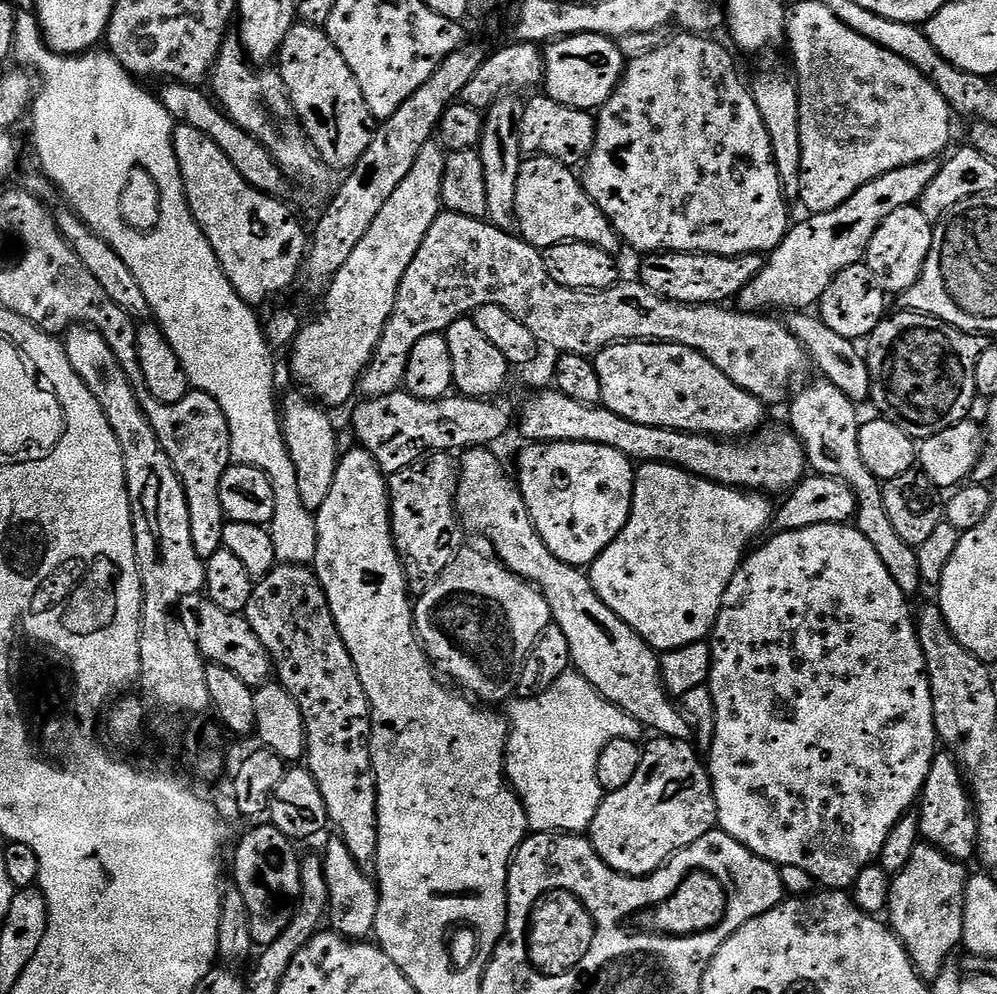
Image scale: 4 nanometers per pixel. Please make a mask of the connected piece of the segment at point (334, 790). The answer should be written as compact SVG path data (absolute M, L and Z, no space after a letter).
M277 563L269 576L255 581L243 615L268 651L275 679L302 710L306 767L318 782L329 825L336 827L335 835L359 864L371 865L378 850L372 711L315 571L302 564Z

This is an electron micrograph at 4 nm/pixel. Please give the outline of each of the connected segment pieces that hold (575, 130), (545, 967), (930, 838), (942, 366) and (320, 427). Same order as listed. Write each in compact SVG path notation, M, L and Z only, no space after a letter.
M539 94L527 105L523 105L520 114L520 150L524 154L549 156L569 166L583 165L596 141L596 116L592 112L583 112L570 106L562 106L562 102L554 102L547 94Z
M555 888L554 890L542 890L532 906L528 908L528 932L526 932L526 944L530 946L530 954L534 958L532 970L540 974L556 974L572 966L582 954L592 948L596 940L592 918L586 910L586 906L580 902L580 898L570 898L568 893Z
M938 754L932 760L930 774L926 774L924 788L918 797L920 835L927 843L961 862L971 861L976 854L978 826L968 785L953 757Z
M899 311L893 316L892 313L885 315L866 340L866 359L872 387L871 403L876 403L884 411L881 413L892 414L892 411L896 411L895 415L901 421L909 420L904 422L917 424L932 432L941 432L969 419L968 407L978 400L974 386L974 366L980 357L977 337L971 332L964 332L942 322L937 316L927 316L925 312Z
M295 391L282 400L284 441L294 462L294 470L298 474L298 494L302 494L302 502L315 514L322 502L326 502L330 486L334 486L334 474L338 463L336 428L327 416L329 413L315 399L309 398L303 391Z

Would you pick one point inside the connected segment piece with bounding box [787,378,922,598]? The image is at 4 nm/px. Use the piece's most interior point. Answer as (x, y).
(825, 421)

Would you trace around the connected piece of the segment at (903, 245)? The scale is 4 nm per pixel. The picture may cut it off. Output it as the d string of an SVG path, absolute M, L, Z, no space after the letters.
M907 204L894 210L894 214L890 214L882 222L882 226L878 226L878 230L874 230L866 263L868 269L880 280L885 293L902 294L907 288L914 286L930 254L933 227L933 221L928 220L926 214L922 214L920 207L916 204Z

